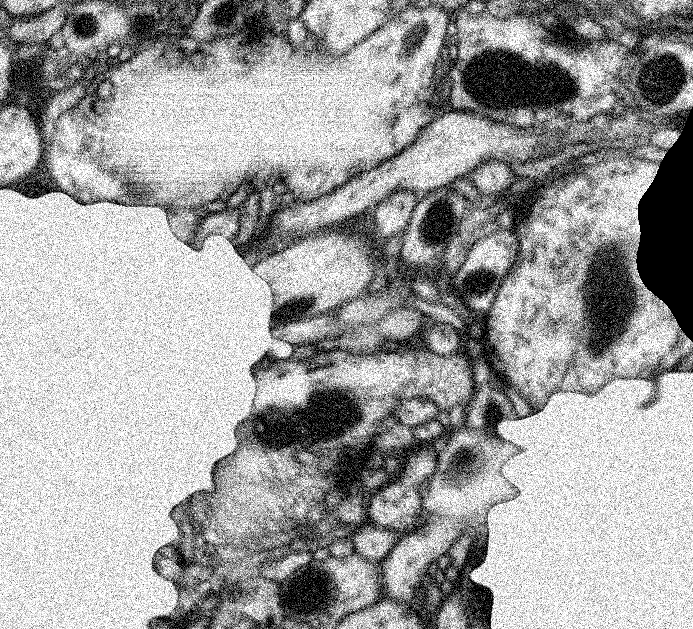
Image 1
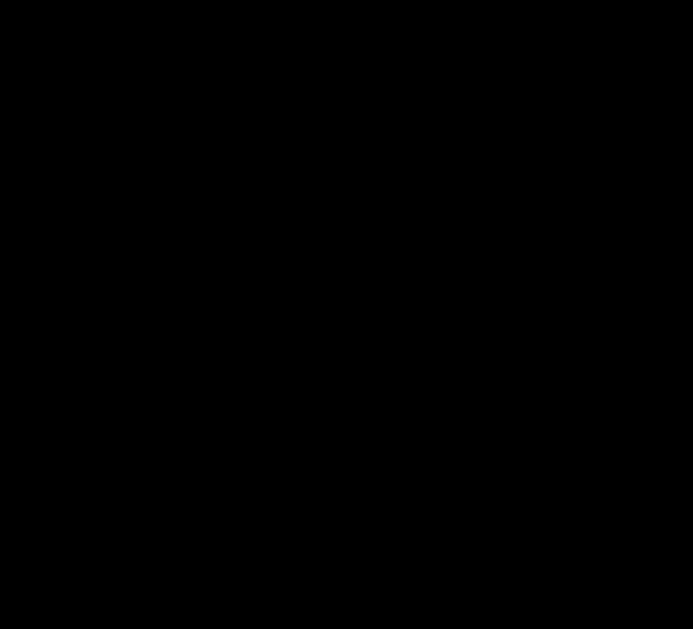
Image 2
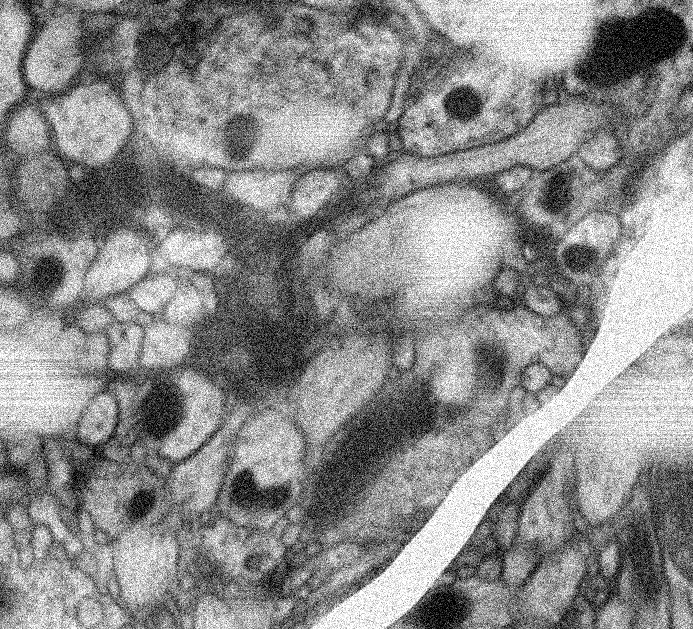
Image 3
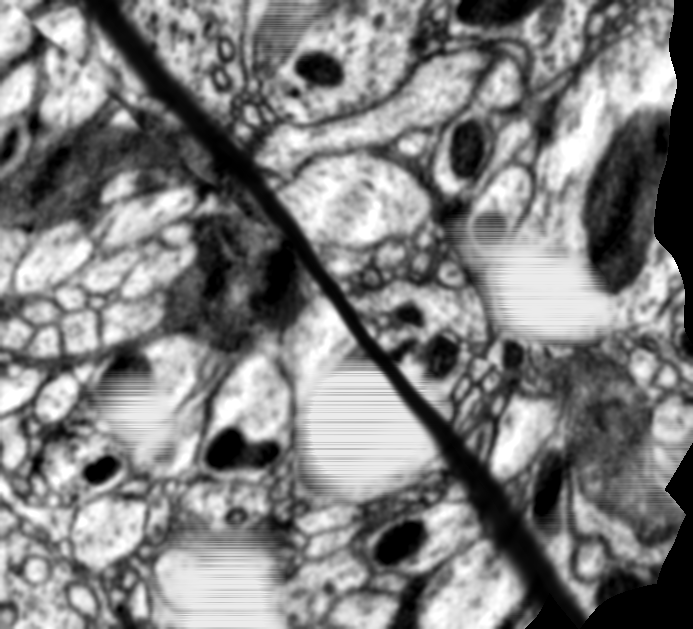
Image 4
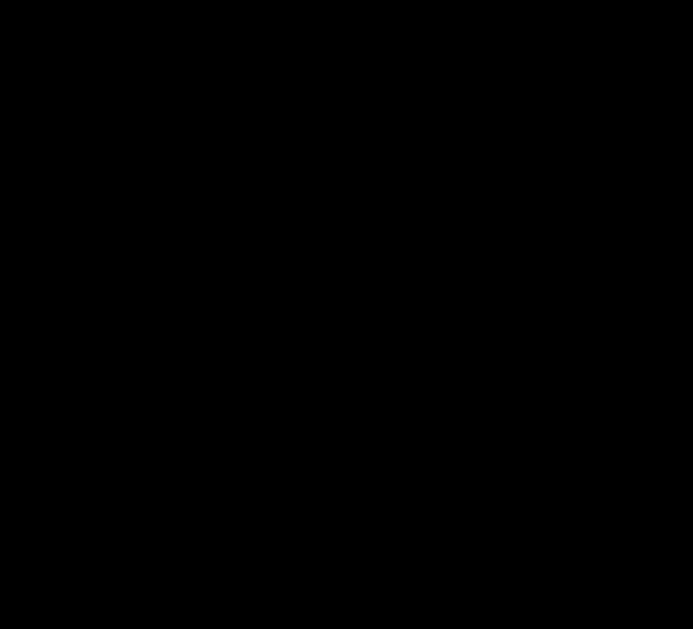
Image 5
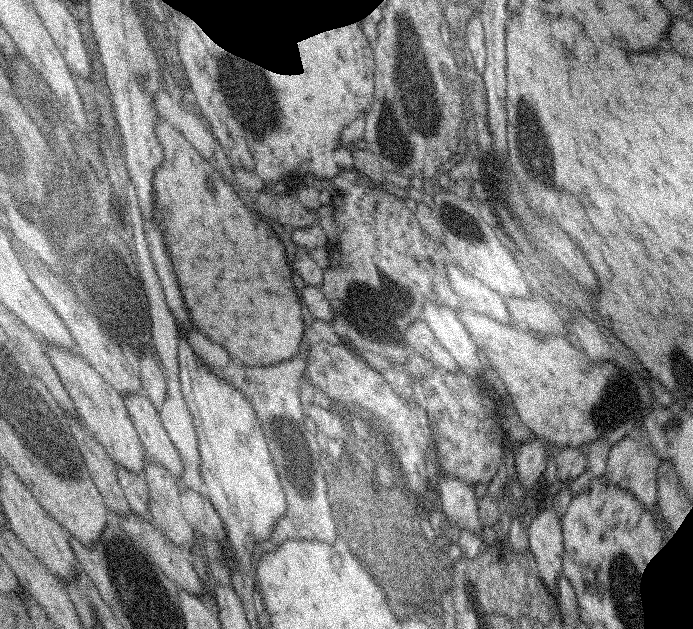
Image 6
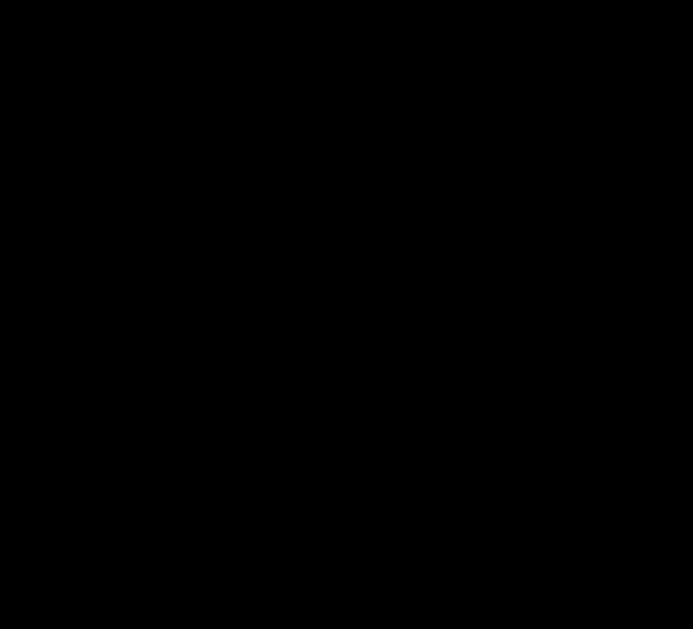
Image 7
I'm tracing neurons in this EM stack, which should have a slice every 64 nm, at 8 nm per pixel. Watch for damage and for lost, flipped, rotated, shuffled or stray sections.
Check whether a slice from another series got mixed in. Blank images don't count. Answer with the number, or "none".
6

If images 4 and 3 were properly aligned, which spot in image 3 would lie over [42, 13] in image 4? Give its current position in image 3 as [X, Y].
[70, 89]

